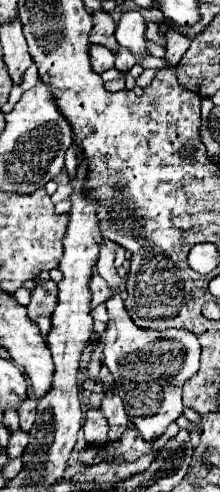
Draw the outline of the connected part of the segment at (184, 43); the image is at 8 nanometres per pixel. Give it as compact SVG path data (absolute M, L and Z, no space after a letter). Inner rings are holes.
M167 18L161 24L167 28L167 54L165 54L165 58L167 58L169 66L175 66L181 60L181 56L187 52L187 48L191 46L191 38L173 30L171 28L173 22Z

